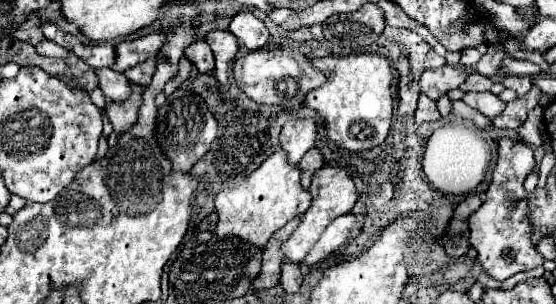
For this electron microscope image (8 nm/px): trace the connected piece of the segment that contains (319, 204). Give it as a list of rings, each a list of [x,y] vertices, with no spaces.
[[[324,166],[320,170],[316,170],[316,174],[312,176],[312,186],[310,186],[310,194],[312,194],[312,206],[308,208],[308,212],[302,216],[298,228],[292,232],[292,236],[284,242],[282,250],[284,256],[292,262],[302,262],[302,258],[308,254],[308,250],[318,242],[320,234],[324,232],[324,228],[338,216],[348,214],[352,210],[352,206],[358,200],[358,192],[354,186],[354,180],[350,178],[350,174],[344,168],[330,168]]]

